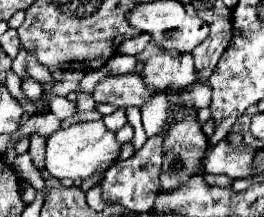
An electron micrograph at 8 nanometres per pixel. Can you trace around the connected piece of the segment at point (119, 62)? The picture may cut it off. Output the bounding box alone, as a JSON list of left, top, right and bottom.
[106,55,137,75]

